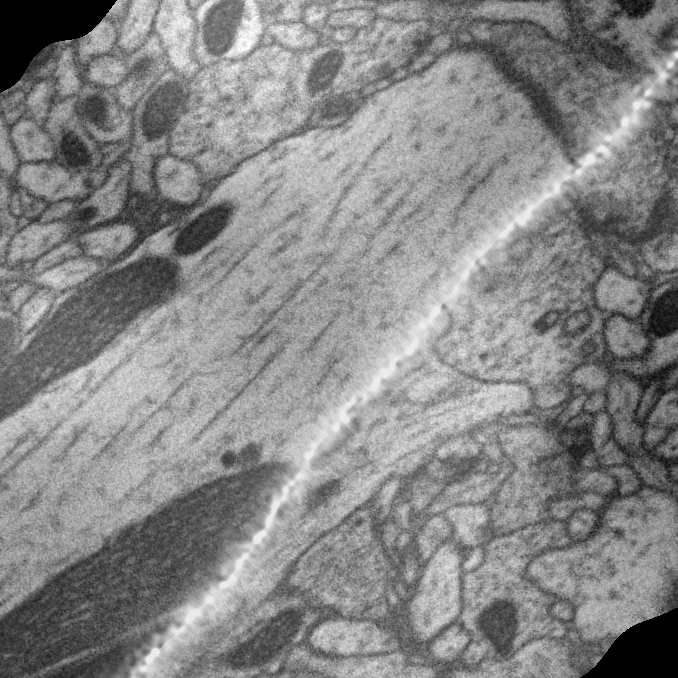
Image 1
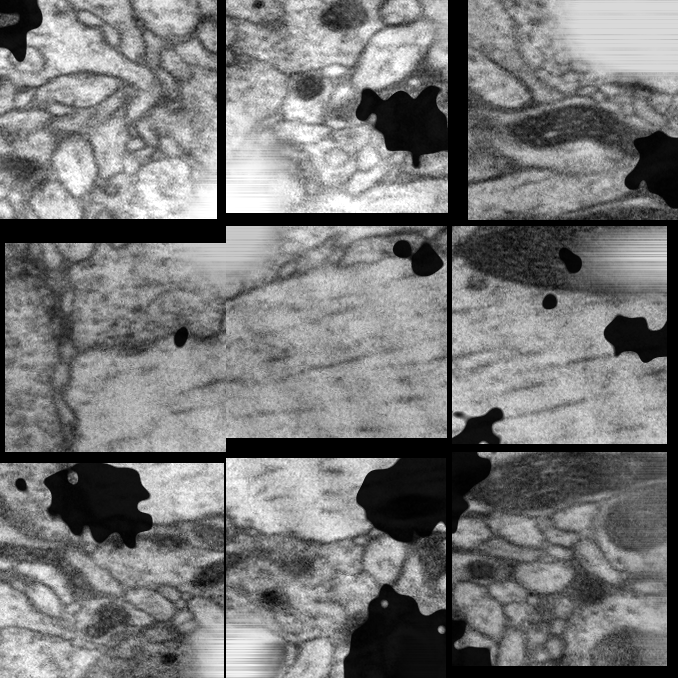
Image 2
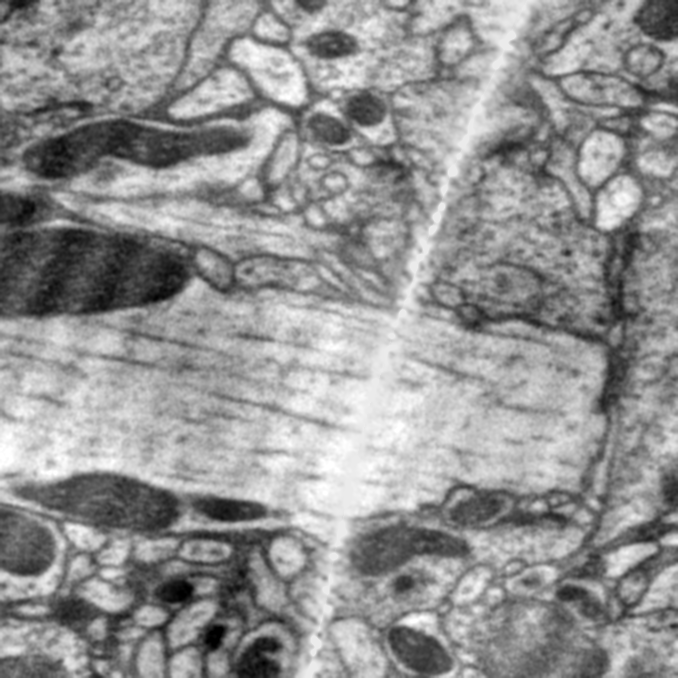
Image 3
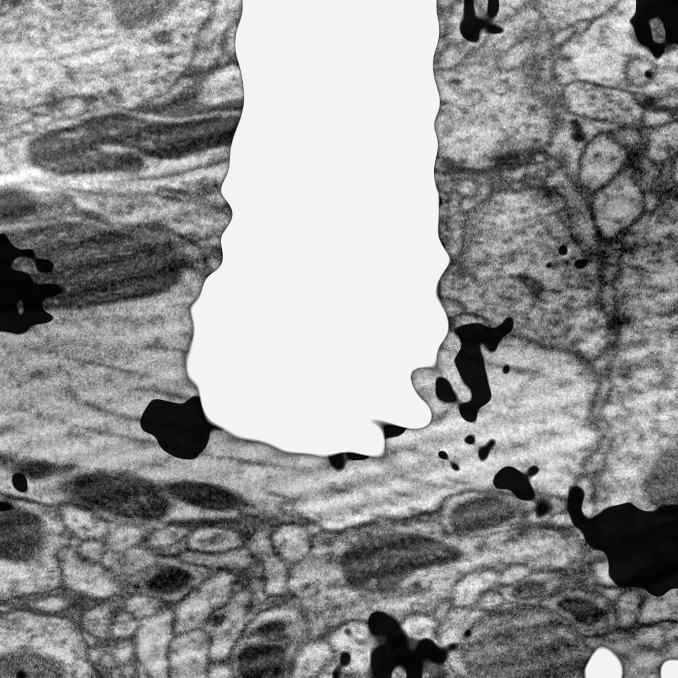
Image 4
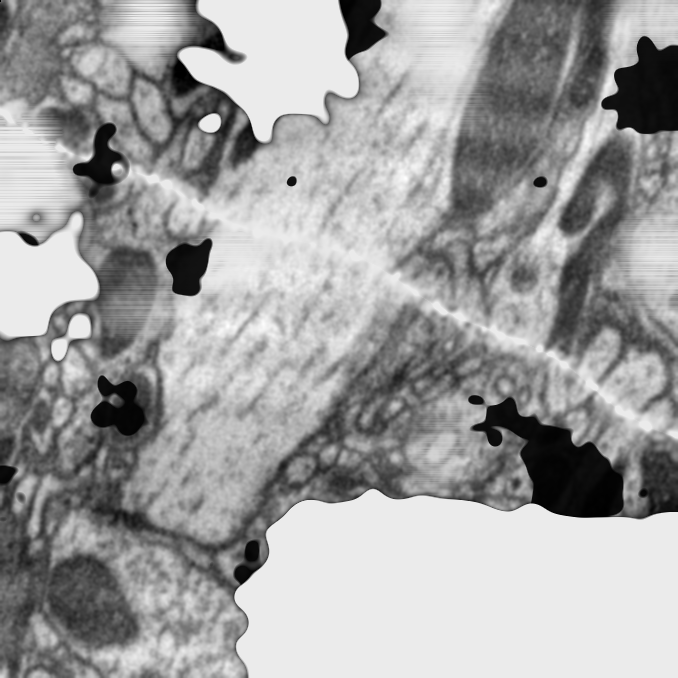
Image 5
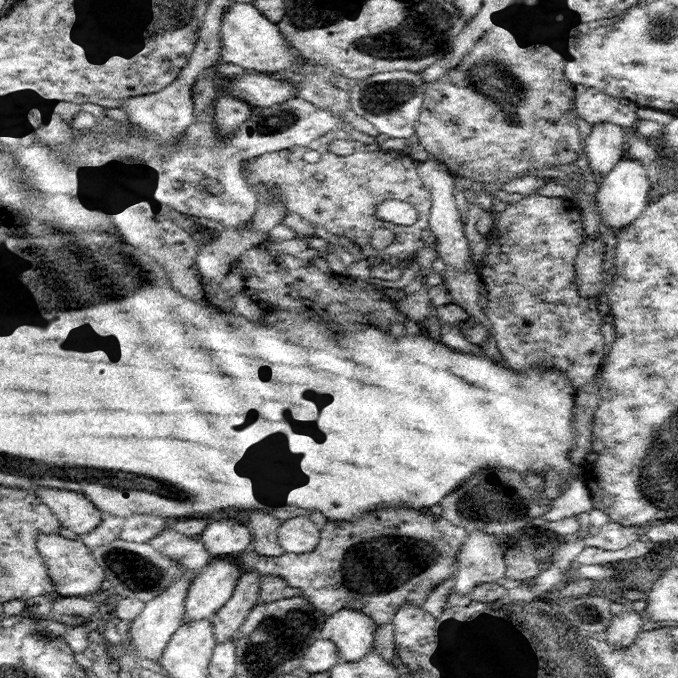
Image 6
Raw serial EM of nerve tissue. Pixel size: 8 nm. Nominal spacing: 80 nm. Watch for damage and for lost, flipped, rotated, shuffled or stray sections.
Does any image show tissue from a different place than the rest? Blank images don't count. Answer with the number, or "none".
none

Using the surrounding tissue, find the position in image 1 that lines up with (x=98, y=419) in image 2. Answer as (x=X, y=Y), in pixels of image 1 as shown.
(x=512, y=141)

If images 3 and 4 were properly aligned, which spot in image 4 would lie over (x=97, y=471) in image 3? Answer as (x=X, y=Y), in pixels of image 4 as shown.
(x=100, y=461)

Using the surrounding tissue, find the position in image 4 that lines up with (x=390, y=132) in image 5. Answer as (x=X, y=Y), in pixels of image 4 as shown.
(x=130, y=369)

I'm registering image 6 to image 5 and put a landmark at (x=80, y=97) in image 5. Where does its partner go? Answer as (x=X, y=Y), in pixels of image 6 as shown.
(x=225, y=666)

